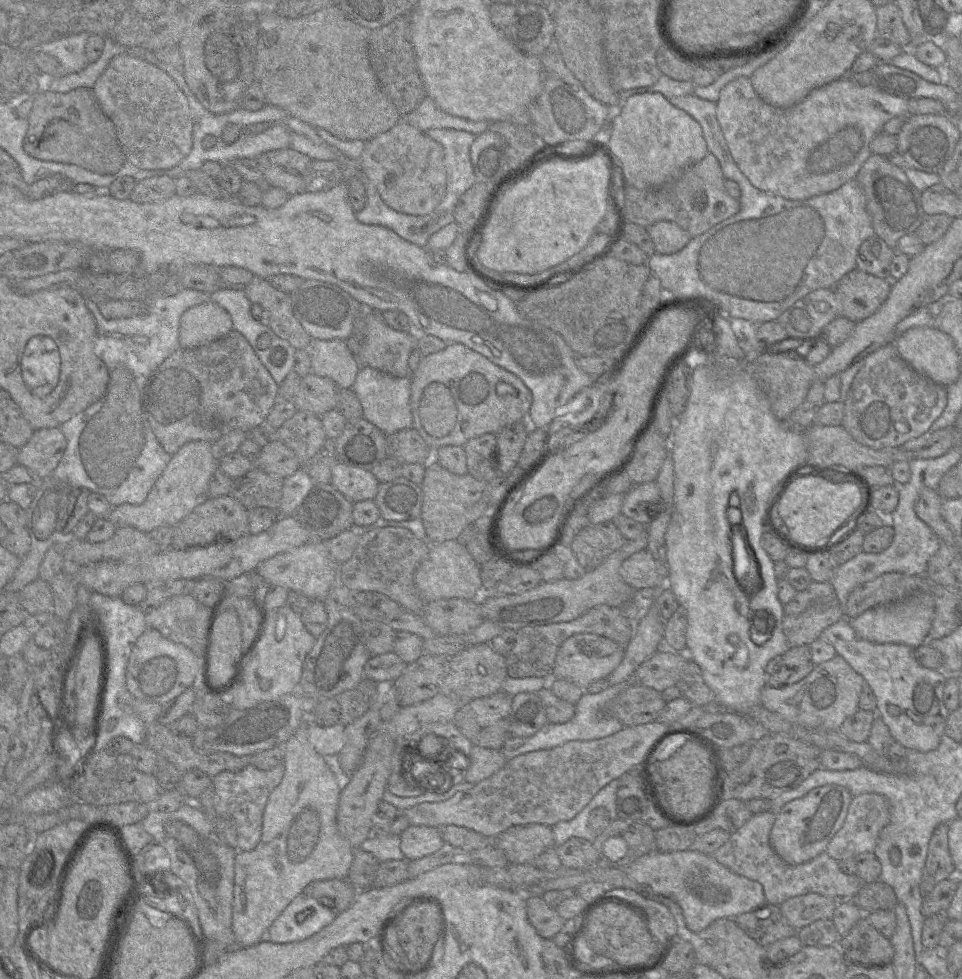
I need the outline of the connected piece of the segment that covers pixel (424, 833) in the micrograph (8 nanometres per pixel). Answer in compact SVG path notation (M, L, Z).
M410 825L400 838L400 849L407 861L430 855L444 844L440 829L423 825Z

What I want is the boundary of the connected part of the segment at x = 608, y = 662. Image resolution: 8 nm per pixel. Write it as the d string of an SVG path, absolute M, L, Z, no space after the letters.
M576 634L566 639L560 646L553 670L555 679L564 679L577 685L584 691L594 681L608 677L624 658L625 647L609 638L590 634Z

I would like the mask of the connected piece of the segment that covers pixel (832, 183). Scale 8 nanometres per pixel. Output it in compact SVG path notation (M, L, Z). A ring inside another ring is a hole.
M741 76L720 91L716 115L728 149L741 172L757 189L790 200L803 200L832 192L855 179L871 155L870 142L893 117L909 117L908 102L880 91L874 86L860 86L840 78L819 86L799 103L789 108L776 108L761 99L749 77Z

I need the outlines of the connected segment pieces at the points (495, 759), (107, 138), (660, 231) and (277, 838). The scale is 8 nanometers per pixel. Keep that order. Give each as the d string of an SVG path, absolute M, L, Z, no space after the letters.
M473 745L468 755L468 767L464 773L464 781L477 784L499 771L506 762L507 759L500 749Z
M79 87L66 93L39 91L33 95L33 106L27 120L29 127L22 146L35 159L73 164L100 175L115 174L128 162L115 126L103 113L92 89Z
M659 221L645 228L654 244L655 252L659 254L678 252L692 238L687 231L672 221Z
M305 720L283 745L285 773L265 805L259 844L251 851L236 852L232 930L237 947L250 947L263 940L274 920L309 883L348 877L355 849L340 835L336 823L339 796L345 780L342 779L338 756L329 763L309 743L308 723L309 720Z

